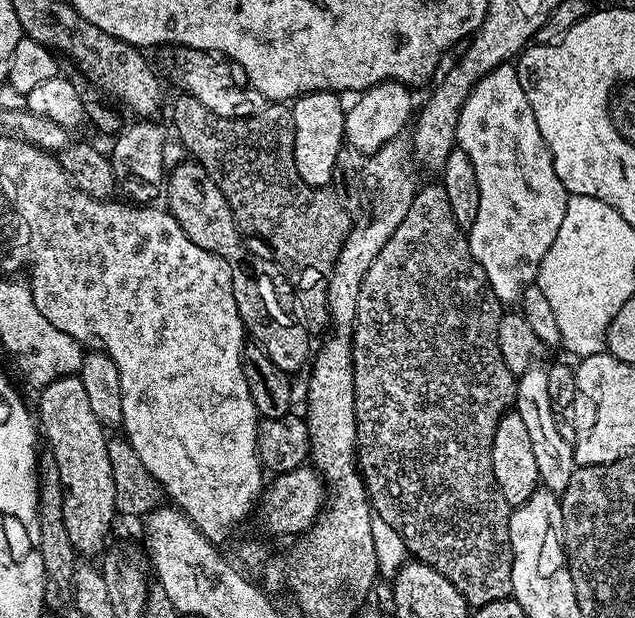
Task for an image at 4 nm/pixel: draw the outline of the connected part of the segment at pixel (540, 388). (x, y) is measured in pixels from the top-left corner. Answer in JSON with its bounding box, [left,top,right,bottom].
[514,365,574,493]

